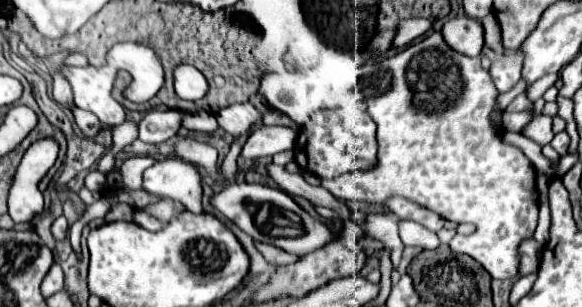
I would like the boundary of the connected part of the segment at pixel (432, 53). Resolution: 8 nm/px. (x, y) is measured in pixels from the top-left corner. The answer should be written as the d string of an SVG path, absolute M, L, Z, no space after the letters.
M431 33L419 43L409 45L393 57L375 63L359 63L351 55L337 53L335 71L311 69L299 73L267 73L259 91L267 103L289 115L295 123L303 125L317 109L343 109L345 113L365 111L377 123L377 163L371 171L353 171L339 175L321 185L339 199L383 203L391 195L407 197L447 221L473 223L475 233L455 235L449 247L455 253L465 253L479 261L493 279L511 279L519 273L519 243L533 237L539 213L539 195L535 189L535 167L517 149L503 141L503 129L497 129L491 121L493 103L499 91L493 85L489 71L481 67L481 57L469 59L451 51L441 33Z

